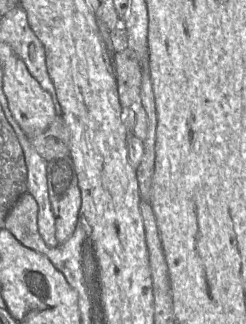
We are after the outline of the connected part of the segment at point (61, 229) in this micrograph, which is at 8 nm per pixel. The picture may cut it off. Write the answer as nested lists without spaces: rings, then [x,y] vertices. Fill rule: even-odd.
[[[70,155],[48,161],[47,186],[55,218],[56,239],[63,244],[76,229],[82,203],[76,169]]]

